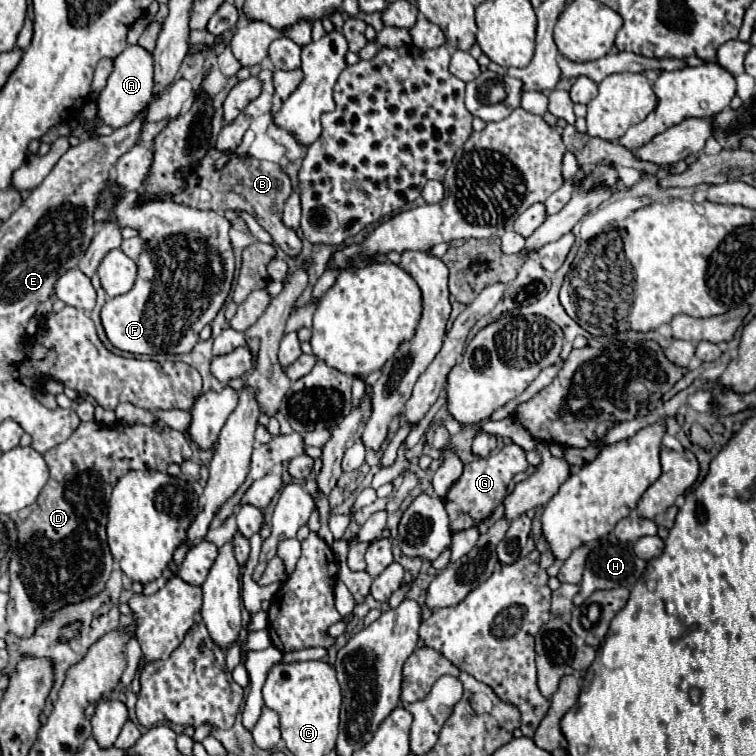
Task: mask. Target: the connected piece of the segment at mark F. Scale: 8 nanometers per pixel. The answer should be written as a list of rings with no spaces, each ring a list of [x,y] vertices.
[[[125,191],[115,203],[115,215],[119,217],[121,227],[135,227],[145,241],[145,251],[137,259],[137,281],[135,287],[119,297],[107,299],[101,309],[101,319],[109,341],[127,353],[135,355],[163,355],[163,353],[189,353],[199,341],[199,331],[209,325],[219,309],[223,307],[233,279],[235,257],[229,245],[229,227],[231,223],[215,211],[199,211],[173,201],[153,199],[139,203],[141,193]]]

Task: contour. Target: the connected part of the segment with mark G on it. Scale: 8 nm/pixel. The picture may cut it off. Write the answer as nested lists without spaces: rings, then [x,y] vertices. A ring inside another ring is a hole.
[[[515,443],[505,445],[497,455],[493,453],[487,459],[477,459],[477,461],[467,463],[463,475],[455,481],[455,485],[445,495],[445,507],[449,513],[449,521],[451,521],[451,531],[455,533],[455,531],[475,527],[485,517],[489,517],[501,505],[511,479],[517,473],[525,471],[527,467],[529,467],[529,463],[525,459],[525,451]]]

